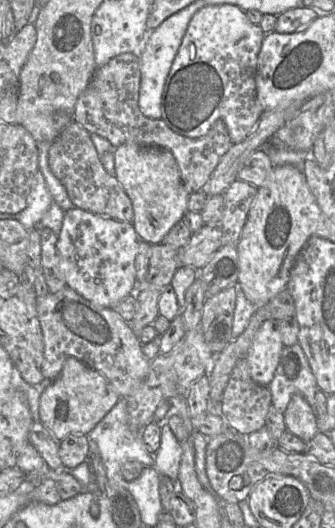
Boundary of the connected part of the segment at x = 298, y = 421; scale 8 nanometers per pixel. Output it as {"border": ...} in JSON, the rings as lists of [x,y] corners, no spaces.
{"border":[[[293,394],[284,412],[286,429],[305,443],[312,440],[318,432],[317,420],[306,399]]]}

